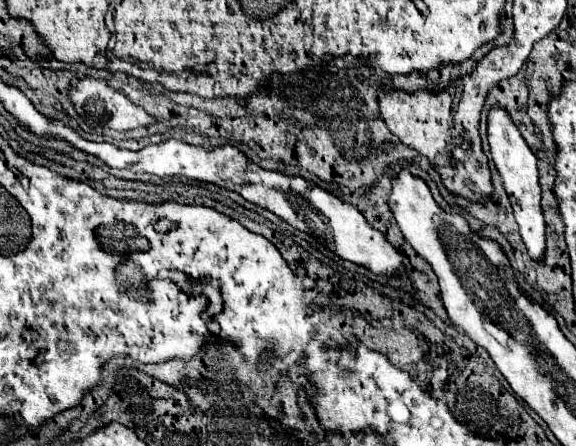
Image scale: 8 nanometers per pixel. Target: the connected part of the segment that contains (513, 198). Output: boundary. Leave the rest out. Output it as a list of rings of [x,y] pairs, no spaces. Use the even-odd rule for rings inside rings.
[[[496,105],[488,113],[488,143],[490,143],[492,161],[494,161],[500,177],[502,177],[504,189],[506,189],[510,205],[514,209],[514,217],[520,225],[520,235],[522,235],[522,241],[528,249],[528,255],[536,261],[542,261],[544,251],[546,251],[546,235],[544,235],[546,223],[544,223],[544,215],[542,215],[542,207],[540,207],[540,185],[538,185],[536,155],[530,151],[530,147],[522,139],[520,131],[512,123],[508,111],[502,107],[496,107]]]

